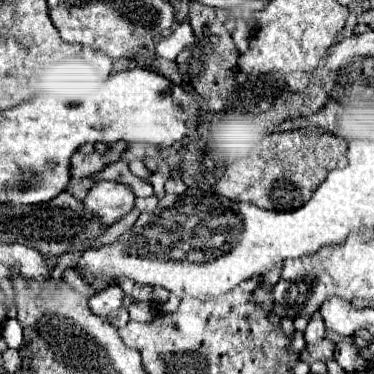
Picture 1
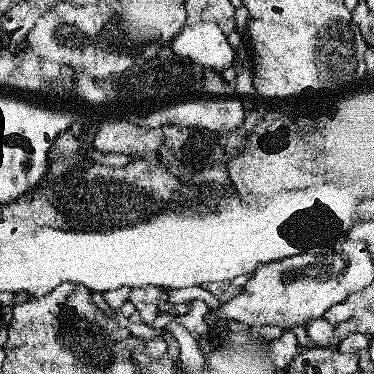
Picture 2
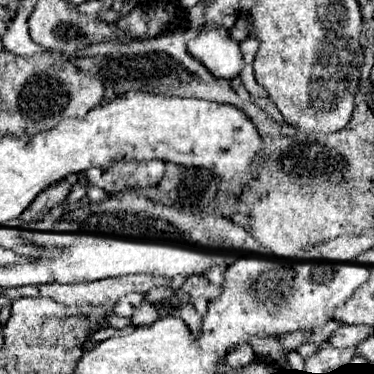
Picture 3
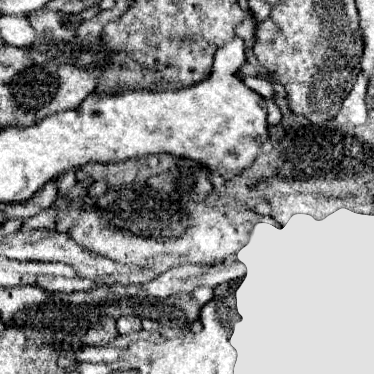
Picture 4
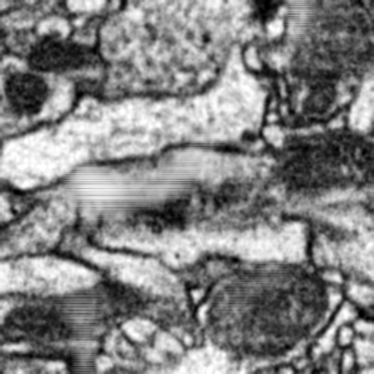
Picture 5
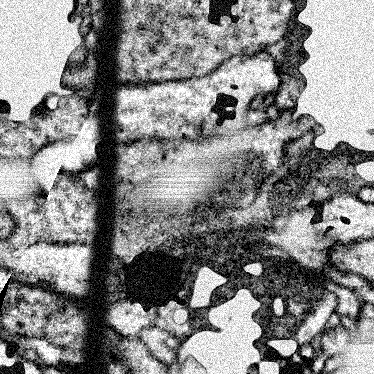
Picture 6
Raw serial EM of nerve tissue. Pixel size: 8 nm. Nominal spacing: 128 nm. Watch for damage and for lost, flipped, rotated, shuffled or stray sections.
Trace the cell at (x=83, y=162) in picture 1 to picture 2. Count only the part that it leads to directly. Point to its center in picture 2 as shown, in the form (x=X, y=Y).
(x=66, y=144)

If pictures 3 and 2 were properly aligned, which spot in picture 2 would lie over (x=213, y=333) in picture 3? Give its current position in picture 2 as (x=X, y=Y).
(x=212, y=330)

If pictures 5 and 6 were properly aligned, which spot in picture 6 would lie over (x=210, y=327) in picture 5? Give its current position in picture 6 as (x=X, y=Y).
(x=195, y=315)

